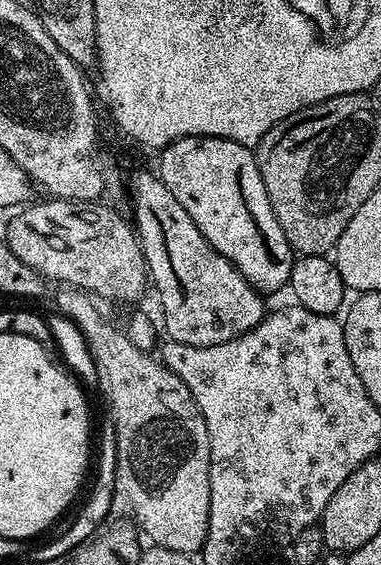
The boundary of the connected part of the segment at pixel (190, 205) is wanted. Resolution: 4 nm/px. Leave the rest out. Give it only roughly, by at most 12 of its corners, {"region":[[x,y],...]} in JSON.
{"region":[[222,137],[160,150],[161,182],[268,295],[295,254],[254,150]]}

